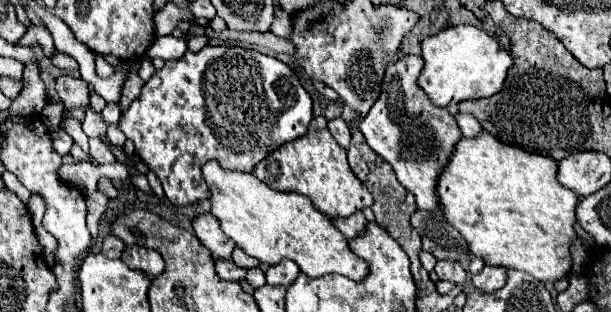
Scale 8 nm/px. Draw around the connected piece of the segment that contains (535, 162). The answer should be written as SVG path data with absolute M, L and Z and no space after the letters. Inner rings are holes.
M486 131L474 139L462 137L438 181L438 197L442 203L442 211L446 219L470 243L472 255L482 257L486 265L520 269L530 273L538 281L554 283L558 279L568 279L572 271L570 247L578 239L574 223L576 203L580 201L580 197L560 185L560 181L556 179L556 167L558 161L552 161L546 155L528 153L524 149L504 145Z

